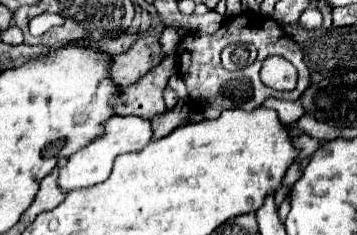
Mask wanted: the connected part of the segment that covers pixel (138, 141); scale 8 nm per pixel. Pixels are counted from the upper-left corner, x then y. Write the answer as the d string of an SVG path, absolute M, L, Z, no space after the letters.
M115 115L105 123L105 135L103 137L91 141L87 147L73 153L69 157L69 161L67 161L67 165L63 169L59 169L59 187L65 193L69 193L73 189L81 189L81 187L101 183L101 181L105 181L109 177L117 155L139 153L139 149L145 149L145 145L149 145L151 141L153 141L153 127L151 127L149 119Z

